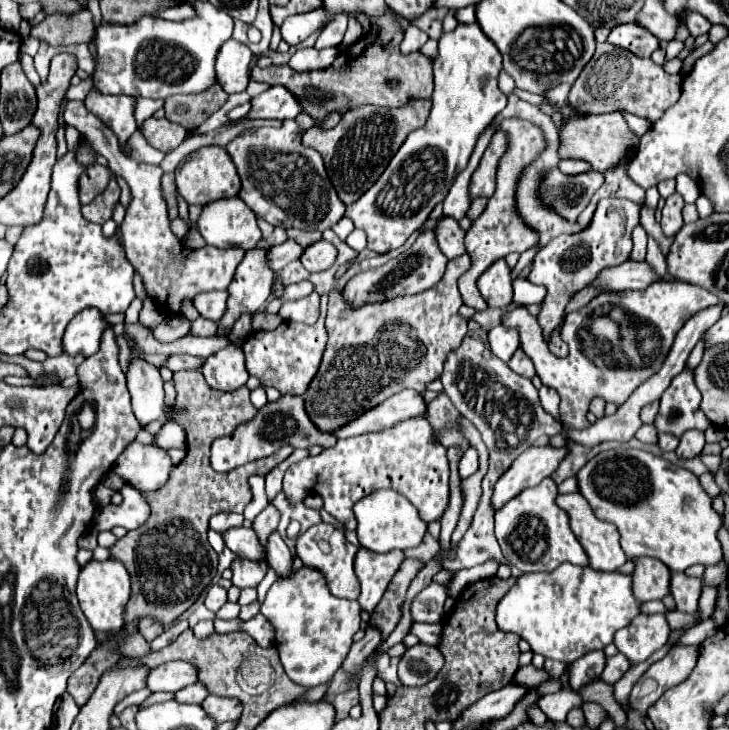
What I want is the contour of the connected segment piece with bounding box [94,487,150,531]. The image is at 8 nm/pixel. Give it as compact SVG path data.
M134 487L122 489L126 489L126 499L120 505L106 505L98 511L94 521L94 527L98 531L110 531L116 525L124 529L138 529L148 519L150 507L142 499L142 495Z

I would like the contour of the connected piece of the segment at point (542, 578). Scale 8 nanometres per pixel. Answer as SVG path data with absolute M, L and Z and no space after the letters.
M564 563L550 573L524 573L500 599L496 621L502 631L522 635L534 653L546 659L572 663L594 649L612 643L614 633L640 613L632 595L632 575L620 571L596 571Z

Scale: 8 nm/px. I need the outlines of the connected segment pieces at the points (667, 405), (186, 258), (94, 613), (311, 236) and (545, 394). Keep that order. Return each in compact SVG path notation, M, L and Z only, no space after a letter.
M690 369L676 375L664 391L654 427L658 433L670 433L676 437L688 429L706 431L710 427L708 417L700 409L700 391L694 385Z
M68 101L64 109L64 121L66 125L76 127L82 137L88 139L88 143L108 159L108 167L116 177L124 177L124 181L130 187L130 205L126 209L126 217L120 225L122 241L126 249L126 257L136 269L136 273L142 277L146 297L160 303L170 313L180 313L184 307L184 301L192 301L202 291L216 291L224 289L232 283L236 267L240 265L244 251L240 247L230 249L218 249L212 245L204 245L202 249L190 249L186 247L178 235L170 229L170 217L168 207L162 195L162 169L158 165L148 163L136 163L130 157L126 157L118 143L116 135L90 111L86 111L84 101Z
M106 559L102 563L90 561L88 565L82 567L78 577L78 601L80 609L84 611L88 623L96 633L114 633L126 625L124 611L128 599L130 599L130 575L120 561L116 559Z
M288 229L288 237L290 237L290 239L294 239L296 243L300 243L302 247L306 247L306 245L312 245L312 243L320 241L320 239L322 239L322 233L318 233L318 231L300 231L300 229Z
M542 385L542 387L540 387L540 403L542 403L544 411L548 411L550 415L554 415L554 417L558 419L558 403L560 403L558 391L554 391L552 387Z

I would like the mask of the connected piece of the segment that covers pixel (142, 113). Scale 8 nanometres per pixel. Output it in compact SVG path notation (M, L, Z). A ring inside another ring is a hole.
M134 97L134 119L138 125L138 131L142 131L142 123L154 115L156 109L162 107L162 101L154 101L154 99L146 99L146 97Z

